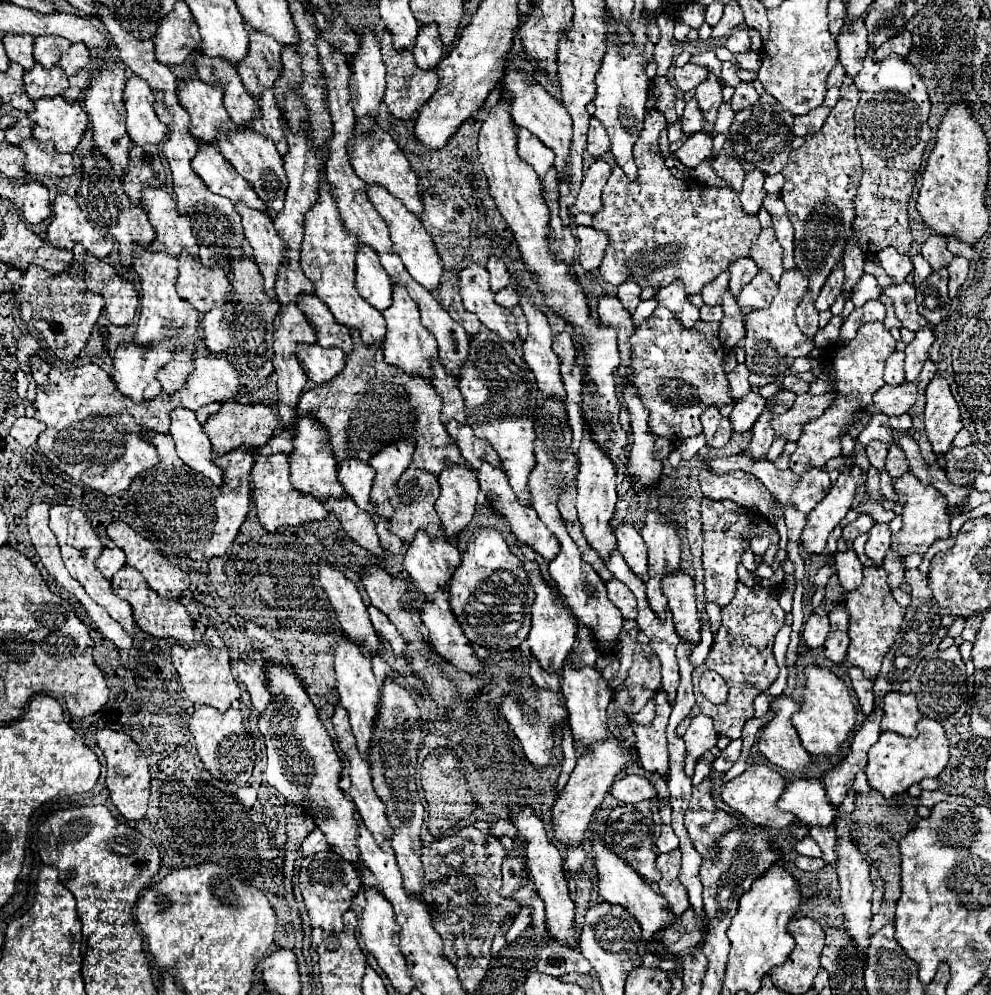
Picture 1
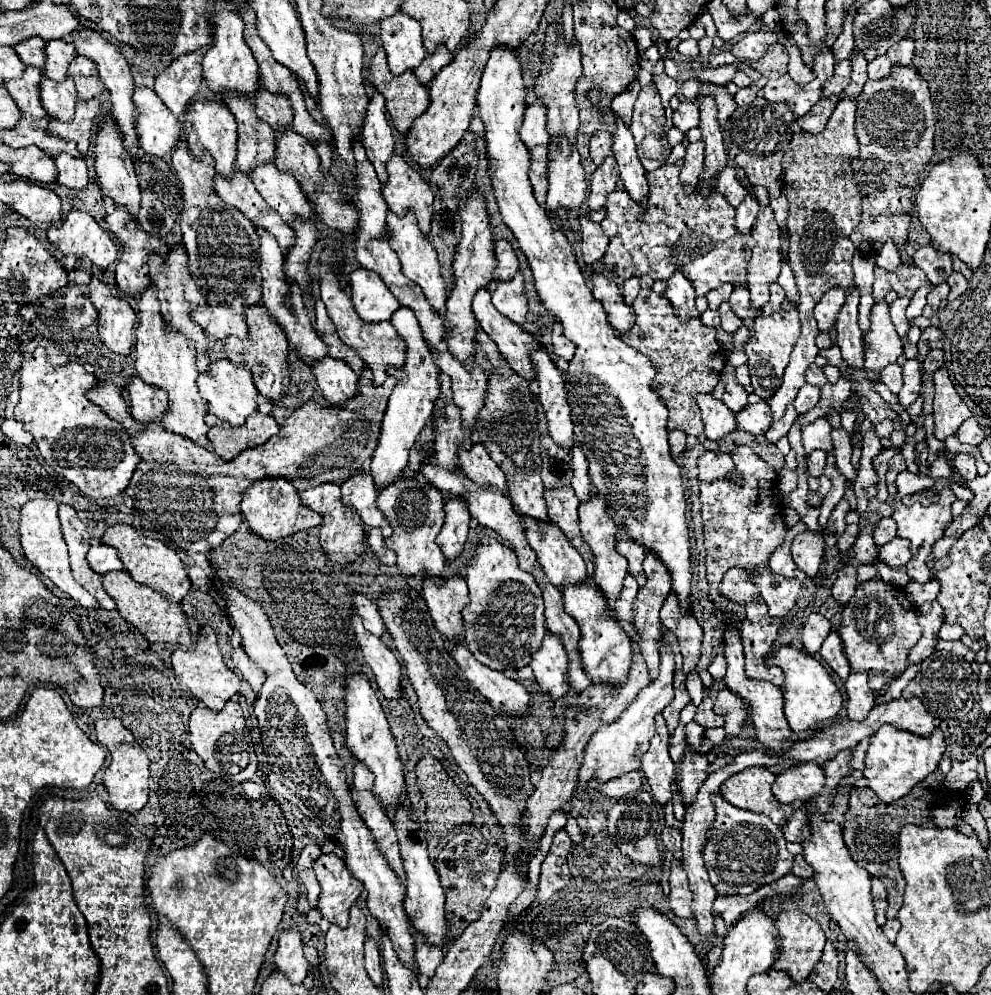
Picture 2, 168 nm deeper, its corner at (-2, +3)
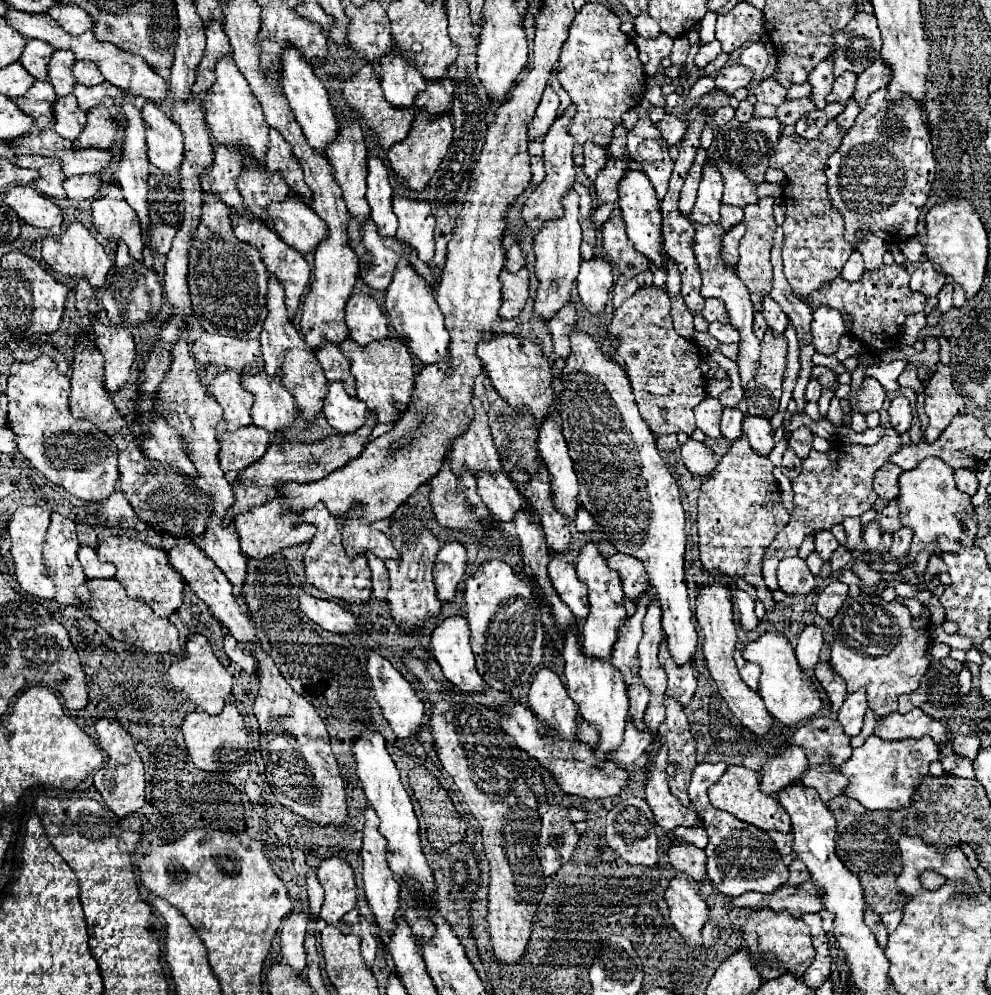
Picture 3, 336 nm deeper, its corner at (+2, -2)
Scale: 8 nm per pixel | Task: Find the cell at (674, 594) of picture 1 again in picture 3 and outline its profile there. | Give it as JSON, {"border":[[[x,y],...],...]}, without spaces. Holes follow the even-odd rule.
{"border":[[[662,641],[662,647],[660,647],[658,663],[660,663],[660,667],[664,667],[664,671],[668,675],[666,695],[674,697],[682,707],[688,707],[690,701],[692,701],[692,695],[696,691],[694,667],[686,665],[686,667],[676,669],[676,665],[672,665],[672,657],[668,657],[668,649],[664,649],[664,641]]]}

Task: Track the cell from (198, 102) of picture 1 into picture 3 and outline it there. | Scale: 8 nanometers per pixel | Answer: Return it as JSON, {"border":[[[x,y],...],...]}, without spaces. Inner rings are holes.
{"border":[[[214,143],[212,173],[208,173],[208,177],[202,177],[204,191],[206,187],[210,187],[208,191],[214,191],[214,195],[238,215],[246,215],[242,197],[236,185],[236,179],[240,177],[242,169],[244,169],[242,153],[236,153],[236,149],[224,149],[224,145]]]}

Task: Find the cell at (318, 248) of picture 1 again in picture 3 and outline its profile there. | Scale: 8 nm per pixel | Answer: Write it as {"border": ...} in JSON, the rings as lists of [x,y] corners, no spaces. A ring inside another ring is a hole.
{"border":[[[348,337],[340,349],[352,363],[352,375],[356,377],[358,389],[356,397],[364,401],[372,413],[376,413],[380,423],[396,423],[400,419],[400,413],[412,401],[412,391],[416,385],[412,355],[408,353],[404,341],[386,337],[384,341],[374,341],[372,345],[368,345],[368,349],[356,349],[356,345],[352,345]]]}

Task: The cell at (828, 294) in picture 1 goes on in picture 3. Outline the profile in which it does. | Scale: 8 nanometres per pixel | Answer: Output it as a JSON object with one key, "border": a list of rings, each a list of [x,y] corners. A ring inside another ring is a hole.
{"border":[[[820,307],[814,311],[814,319],[810,325],[812,345],[822,355],[834,355],[838,351],[840,337],[846,333],[842,315],[836,313],[836,309]]]}

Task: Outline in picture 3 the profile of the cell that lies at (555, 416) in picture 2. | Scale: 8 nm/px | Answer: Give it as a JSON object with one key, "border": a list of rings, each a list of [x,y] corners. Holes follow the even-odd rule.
{"border":[[[552,417],[544,419],[544,423],[540,425],[538,451],[544,457],[546,469],[550,473],[554,509],[558,509],[568,521],[574,521],[576,511],[580,509],[578,479],[572,467],[572,459],[568,457],[560,427]]]}

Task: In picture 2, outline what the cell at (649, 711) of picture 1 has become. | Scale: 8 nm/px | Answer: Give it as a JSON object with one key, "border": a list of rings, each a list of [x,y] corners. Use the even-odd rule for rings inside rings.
{"border":[[[660,644],[660,676],[636,696],[634,704],[630,704],[630,708],[624,710],[620,714],[620,718],[614,720],[614,724],[600,728],[592,736],[592,740],[588,742],[588,746],[584,750],[584,762],[580,766],[580,774],[578,774],[576,794],[586,794],[592,778],[598,780],[600,784],[606,784],[608,780],[614,780],[626,772],[640,768],[642,754],[648,750],[648,744],[654,736],[654,716],[658,710],[664,710],[674,696],[672,676],[674,676],[674,656],[672,656],[670,648]]]}

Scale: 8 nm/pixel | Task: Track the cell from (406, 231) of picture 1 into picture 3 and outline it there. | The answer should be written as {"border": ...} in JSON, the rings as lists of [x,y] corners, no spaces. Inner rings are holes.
{"border":[[[402,257],[396,267],[394,279],[386,293],[384,309],[390,319],[390,325],[396,329],[400,339],[408,345],[410,353],[416,355],[424,365],[448,361],[450,337],[448,337],[448,331],[444,329],[444,315],[438,309],[434,291],[428,289],[428,285],[424,285],[424,279],[420,275],[416,275],[408,257]]]}

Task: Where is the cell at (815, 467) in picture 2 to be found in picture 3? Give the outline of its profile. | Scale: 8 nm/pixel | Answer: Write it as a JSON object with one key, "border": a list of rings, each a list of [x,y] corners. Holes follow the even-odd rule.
{"border":[[[888,427],[876,445],[844,445],[830,447],[826,453],[810,451],[810,455],[802,461],[800,475],[792,481],[794,491],[794,511],[786,527],[776,535],[762,559],[762,575],[770,591],[778,589],[776,570],[784,557],[794,557],[798,547],[802,545],[808,533],[820,533],[832,529],[848,517],[860,517],[868,509],[872,509],[876,501],[876,491],[872,487],[874,473],[902,447],[900,435]]]}

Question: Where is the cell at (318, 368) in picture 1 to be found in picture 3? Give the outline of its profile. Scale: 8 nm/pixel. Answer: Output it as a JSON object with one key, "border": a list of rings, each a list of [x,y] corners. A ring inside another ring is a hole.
{"border":[[[340,381],[330,383],[328,395],[324,399],[324,409],[322,409],[328,425],[336,429],[338,433],[354,433],[358,431],[368,415],[368,407],[360,399],[348,397]]]}

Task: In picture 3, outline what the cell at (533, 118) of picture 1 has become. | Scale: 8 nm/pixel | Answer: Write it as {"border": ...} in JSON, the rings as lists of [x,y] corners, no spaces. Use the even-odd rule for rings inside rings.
{"border":[[[570,191],[564,197],[564,217],[556,221],[548,221],[548,225],[544,225],[544,229],[534,239],[536,277],[538,277],[534,313],[538,319],[550,321],[570,301],[570,289],[578,277],[578,269],[582,261],[580,243],[582,243],[582,231],[578,223],[578,197],[574,191]]]}

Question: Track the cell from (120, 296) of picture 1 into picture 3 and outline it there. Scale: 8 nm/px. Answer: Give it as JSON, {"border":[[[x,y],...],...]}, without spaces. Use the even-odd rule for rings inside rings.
{"border":[[[92,317],[96,349],[104,355],[104,389],[114,395],[130,379],[132,363],[136,359],[136,347],[130,331],[118,325],[104,325],[98,317]]]}

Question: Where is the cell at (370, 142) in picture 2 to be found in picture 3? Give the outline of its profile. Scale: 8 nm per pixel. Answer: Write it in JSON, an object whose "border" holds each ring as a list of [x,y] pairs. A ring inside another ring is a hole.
{"border":[[[370,153],[368,157],[368,171],[370,173],[368,173],[366,199],[372,209],[370,219],[376,223],[378,233],[382,237],[394,237],[398,229],[398,219],[392,211],[392,187],[386,167],[374,153]]]}

